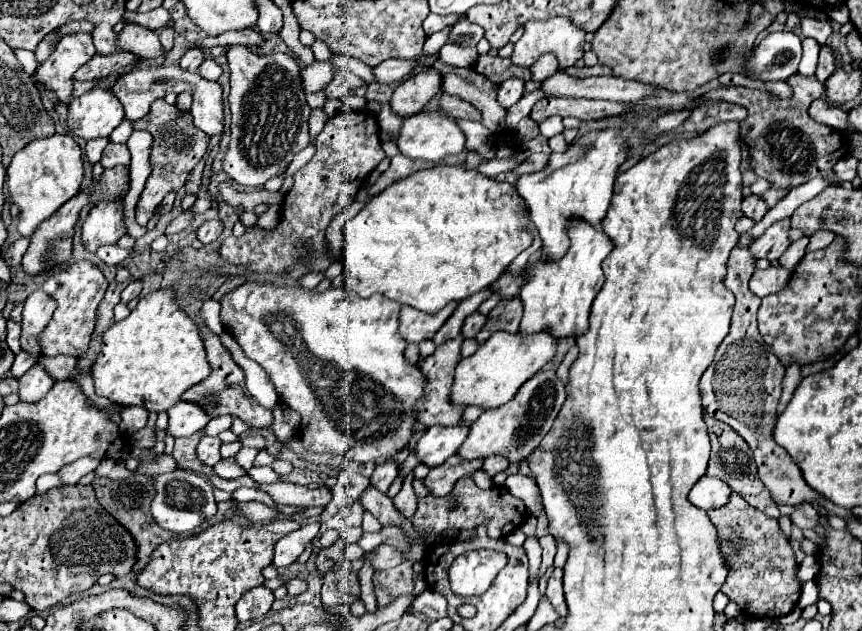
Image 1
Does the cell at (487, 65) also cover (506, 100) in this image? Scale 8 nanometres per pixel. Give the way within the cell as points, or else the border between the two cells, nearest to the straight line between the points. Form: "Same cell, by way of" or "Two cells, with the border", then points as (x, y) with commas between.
Two cells, with the border (498, 85), (505, 83), (505, 80), (508, 80), (509, 78), (516, 77), (519, 77), (522, 81), (524, 81), (524, 83)

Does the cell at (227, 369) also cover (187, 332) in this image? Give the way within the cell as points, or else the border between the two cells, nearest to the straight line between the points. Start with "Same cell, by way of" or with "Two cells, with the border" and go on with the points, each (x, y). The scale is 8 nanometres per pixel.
Two cells, with the border (180, 401), (183, 392), (192, 388), (195, 384), (201, 383), (201, 380), (210, 376), (211, 373), (204, 342), (199, 334), (197, 324)

